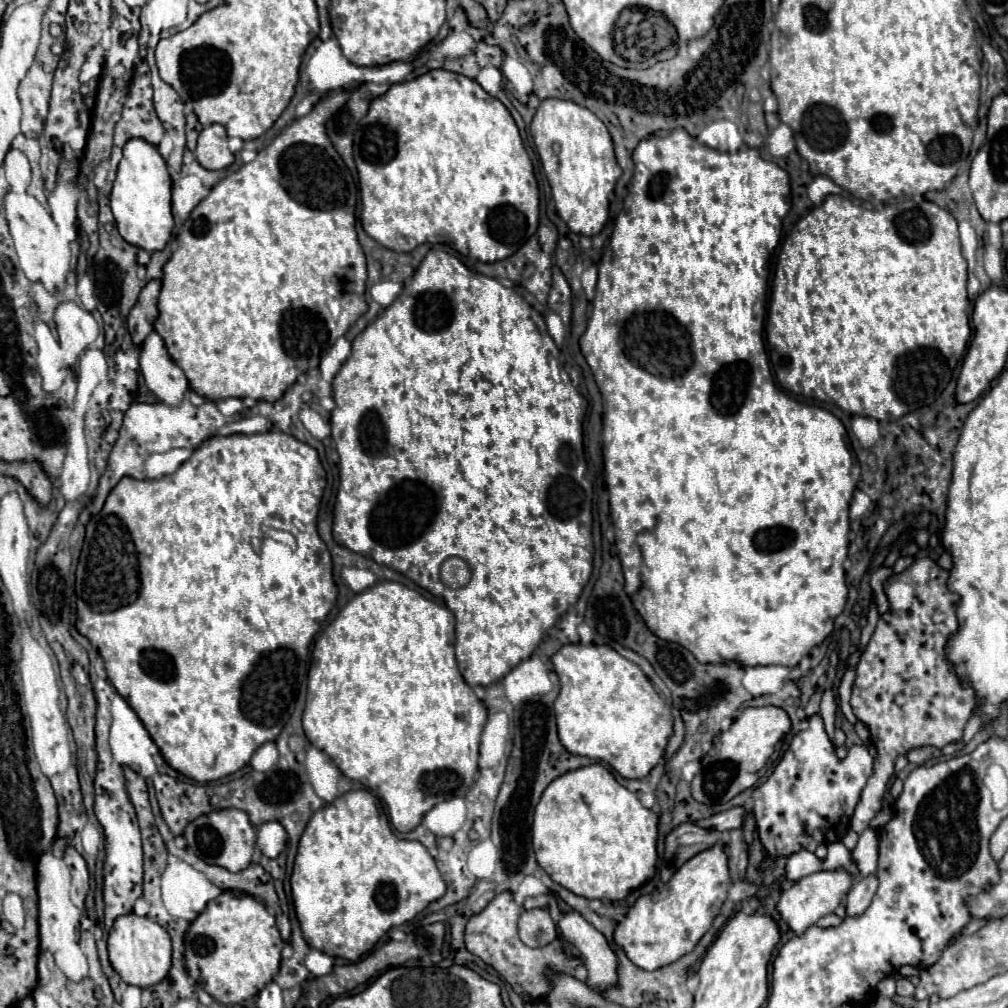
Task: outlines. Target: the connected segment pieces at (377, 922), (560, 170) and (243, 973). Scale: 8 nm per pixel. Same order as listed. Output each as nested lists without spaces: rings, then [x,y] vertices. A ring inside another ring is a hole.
[[[365,789],[347,791],[313,813],[299,841],[291,887],[295,913],[309,947],[347,961],[357,961],[361,955],[371,951],[391,927],[399,927],[413,919],[447,891],[429,851],[419,841],[395,837],[387,817],[379,813],[375,797]]]
[[[545,99],[533,117],[531,137],[551,185],[559,217],[573,233],[597,235],[607,221],[609,193],[621,177],[621,167],[613,153],[613,141],[603,121],[573,101]]]
[[[223,891],[217,899],[209,901],[207,909],[191,923],[185,941],[185,965],[195,983],[217,1003],[243,1003],[255,997],[275,977],[283,945],[275,917],[263,903],[251,895],[229,895],[229,891]]]

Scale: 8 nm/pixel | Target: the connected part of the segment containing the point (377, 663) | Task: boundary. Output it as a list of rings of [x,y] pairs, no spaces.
[[[379,581],[373,587],[357,593],[339,611],[339,615],[325,627],[325,631],[318,636],[312,648],[312,662],[307,681],[307,705],[303,711],[303,731],[309,739],[309,743],[315,745],[317,749],[325,751],[329,757],[333,757],[333,761],[337,763],[337,767],[341,769],[341,773],[345,777],[363,783],[377,797],[381,797],[389,807],[389,817],[391,817],[393,827],[401,833],[415,829],[421,823],[423,815],[439,801],[447,801],[449,797],[463,797],[467,793],[469,785],[473,783],[473,777],[479,771],[479,767],[477,767],[479,741],[481,741],[483,725],[485,725],[489,713],[487,713],[485,705],[477,699],[473,689],[463,681],[463,677],[457,669],[455,647],[453,647],[455,645],[455,617],[453,617],[453,613],[447,607],[443,607],[431,599],[425,599],[421,593],[405,587],[403,583]]]

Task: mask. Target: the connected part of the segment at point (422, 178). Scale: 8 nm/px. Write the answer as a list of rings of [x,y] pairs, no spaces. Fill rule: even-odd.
[[[447,69],[429,71],[425,75],[419,75],[413,81],[391,85],[387,93],[373,99],[369,105],[369,113],[359,121],[359,129],[355,133],[353,157],[359,171],[359,187],[361,187],[361,201],[363,201],[363,215],[361,215],[363,229],[367,231],[369,237],[373,237],[377,243],[381,243],[383,247],[395,253],[409,253],[423,243],[445,243],[462,256],[493,263],[513,255],[539,227],[539,189],[533,175],[531,159],[523,147],[519,129],[511,113],[499,99],[485,93],[477,81],[469,77],[461,77],[459,73],[453,73]]]

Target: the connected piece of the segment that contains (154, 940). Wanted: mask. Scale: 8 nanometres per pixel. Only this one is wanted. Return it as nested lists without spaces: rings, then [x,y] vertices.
[[[135,913],[121,915],[115,919],[107,941],[109,959],[119,977],[137,987],[151,987],[165,979],[171,967],[171,939],[169,933],[149,917],[139,917]]]

